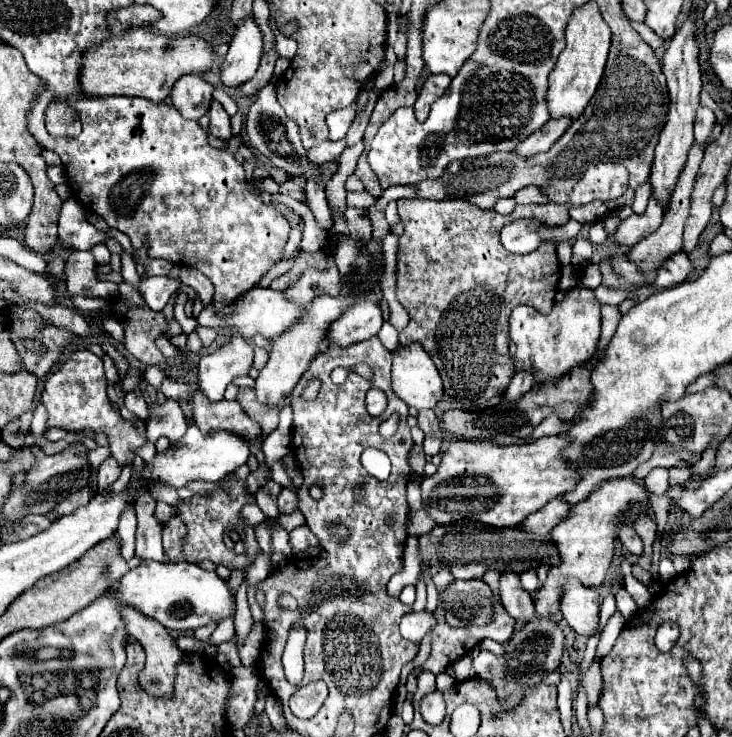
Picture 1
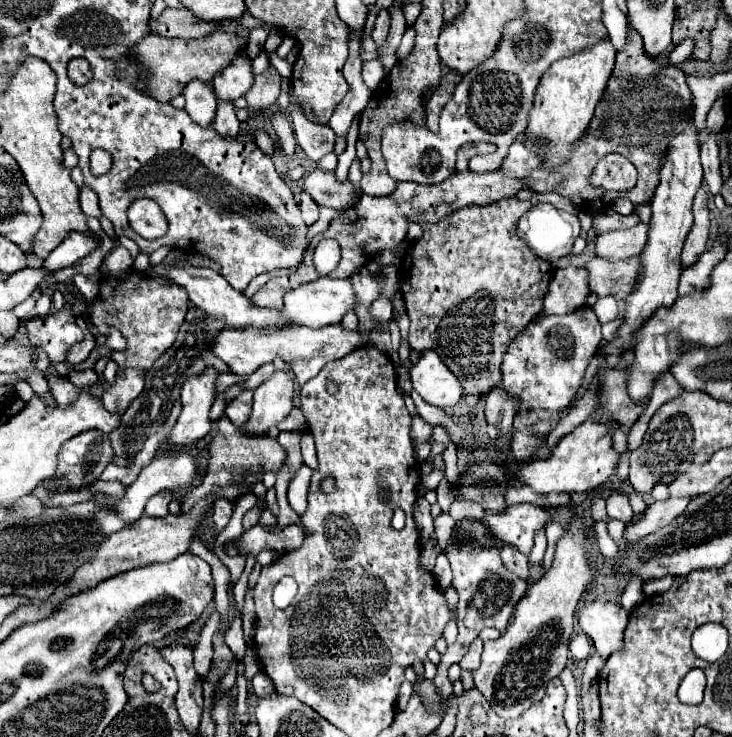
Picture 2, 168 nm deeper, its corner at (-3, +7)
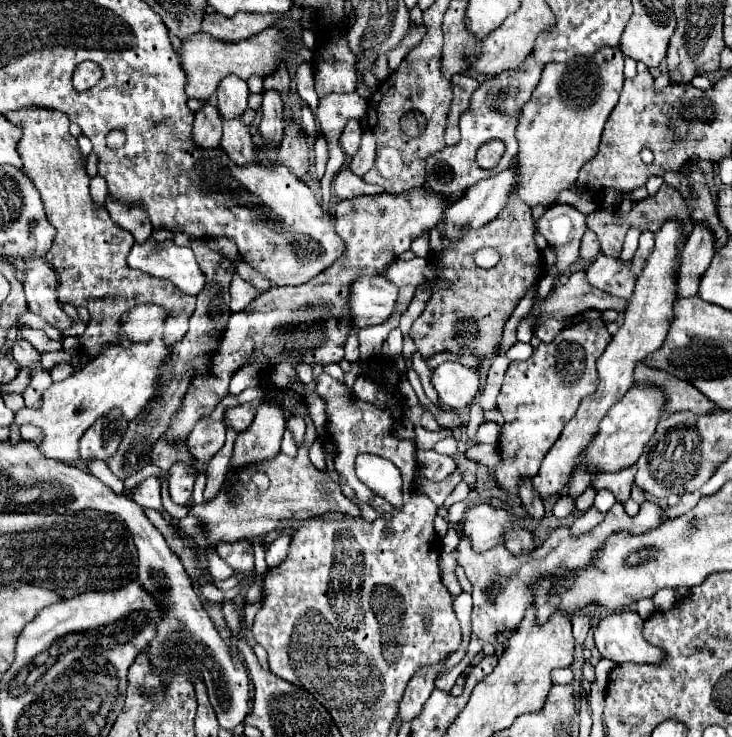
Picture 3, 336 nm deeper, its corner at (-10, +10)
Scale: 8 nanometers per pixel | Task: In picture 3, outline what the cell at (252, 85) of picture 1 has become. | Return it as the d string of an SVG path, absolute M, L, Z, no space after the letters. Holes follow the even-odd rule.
M268 90L264 92L262 100L262 120L260 120L260 136L264 144L268 146L278 146L284 136L284 114L282 114L282 98L278 92Z

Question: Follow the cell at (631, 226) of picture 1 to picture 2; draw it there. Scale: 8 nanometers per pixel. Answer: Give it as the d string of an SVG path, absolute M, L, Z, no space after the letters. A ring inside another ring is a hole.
M637 223L631 229L609 231L597 237L595 251L605 259L627 259L627 255L639 255L647 243L649 225Z

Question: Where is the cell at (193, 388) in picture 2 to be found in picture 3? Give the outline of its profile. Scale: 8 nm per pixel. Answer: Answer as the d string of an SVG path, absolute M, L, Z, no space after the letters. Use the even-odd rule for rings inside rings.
M162 438L158 440L158 444L154 444L152 452L150 452L150 464L156 464L162 470L168 470L174 462L190 462L196 464L196 460L190 456L190 452L186 450L186 446L170 446L166 444Z

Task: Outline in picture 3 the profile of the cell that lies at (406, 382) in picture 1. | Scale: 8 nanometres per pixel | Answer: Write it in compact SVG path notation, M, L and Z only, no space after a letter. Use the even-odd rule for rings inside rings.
M444 362L434 370L432 384L438 390L440 404L456 410L472 404L472 398L480 388L480 378L472 368L466 368L458 362Z

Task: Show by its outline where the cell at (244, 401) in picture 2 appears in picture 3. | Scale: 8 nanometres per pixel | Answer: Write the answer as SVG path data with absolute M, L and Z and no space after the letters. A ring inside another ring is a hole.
M254 400L250 404L240 404L240 406L234 406L234 408L226 408L224 416L222 416L222 422L226 428L232 428L234 432L242 432L246 430L254 416L256 416L256 410L258 406L262 404L262 400Z

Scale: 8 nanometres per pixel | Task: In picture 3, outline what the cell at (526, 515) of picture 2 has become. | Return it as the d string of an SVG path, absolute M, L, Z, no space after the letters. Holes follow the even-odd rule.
M478 504L466 510L466 518L462 522L462 534L470 540L474 552L486 552L496 544L502 544L508 526L520 526L520 524L522 520L516 520L504 508Z

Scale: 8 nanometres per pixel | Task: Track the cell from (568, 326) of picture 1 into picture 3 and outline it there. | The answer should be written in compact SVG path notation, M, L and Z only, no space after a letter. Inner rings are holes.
M572 326L562 330L552 344L540 344L528 360L510 362L496 400L504 418L498 440L502 462L496 466L496 480L510 496L518 496L522 478L532 478L538 472L542 458L562 434L564 424L576 414L582 398L596 392L596 360L610 340L606 326Z

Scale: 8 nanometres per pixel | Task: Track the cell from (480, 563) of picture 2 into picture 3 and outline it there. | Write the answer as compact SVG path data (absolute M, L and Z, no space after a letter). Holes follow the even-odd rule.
M616 502L608 512L606 518L594 526L592 530L580 534L580 536L572 536L570 526L560 526L556 528L540 548L534 548L532 552L522 552L522 554L512 554L508 552L504 546L494 546L486 552L474 552L470 548L470 544L464 540L460 540L458 546L458 556L456 562L464 568L468 580L472 582L474 590L472 590L472 598L474 598L474 610L472 610L472 640L468 646L466 656L448 672L444 672L442 676L438 676L436 680L436 688L442 688L444 692L450 692L454 682L458 680L458 676L466 670L466 666L470 664L470 660L480 654L484 650L486 644L496 644L496 634L498 632L514 632L518 628L518 624L524 618L524 612L528 608L528 604L532 602L534 596L534 586L542 576L554 576L562 570L574 570L574 568L582 568L588 564L588 556L598 548L598 544L602 544L602 540L606 540L606 536L620 532L620 530L628 530L634 534L642 534L650 528L660 526L664 520L664 508L660 504L654 502L644 502L640 506L638 516L628 516L624 512L624 506L620 502Z

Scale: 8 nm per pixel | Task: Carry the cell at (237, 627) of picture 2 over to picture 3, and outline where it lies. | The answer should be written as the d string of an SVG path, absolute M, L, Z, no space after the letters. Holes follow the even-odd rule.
M238 540L238 542L218 542L216 544L218 556L226 560L234 572L242 578L252 578L254 574L254 554L252 554L252 544L248 540Z

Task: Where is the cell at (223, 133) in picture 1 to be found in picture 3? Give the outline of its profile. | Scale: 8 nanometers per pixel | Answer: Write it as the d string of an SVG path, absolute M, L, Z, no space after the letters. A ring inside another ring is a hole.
M224 120L222 150L240 166L254 162L254 144L242 120Z

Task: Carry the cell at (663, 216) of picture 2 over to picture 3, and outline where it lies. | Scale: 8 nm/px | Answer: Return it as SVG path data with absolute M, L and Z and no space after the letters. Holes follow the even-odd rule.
M668 220L664 228L660 228L660 232L656 234L654 252L650 254L642 276L636 280L636 292L624 312L624 324L614 334L612 344L608 344L606 352L598 360L598 376L600 376L598 390L586 400L582 400L576 416L564 426L562 436L558 438L554 448L546 454L538 474L532 478L532 486L538 498L544 500L550 496L560 496L564 492L564 488L568 486L572 478L574 468L578 466L582 452L586 450L590 440L596 436L600 420L634 384L634 366L642 362L646 354L652 354L662 346L666 332L668 332L668 322L672 318L672 304L676 300L674 266L678 262L676 256L678 256L680 238L682 238L682 226L678 220Z

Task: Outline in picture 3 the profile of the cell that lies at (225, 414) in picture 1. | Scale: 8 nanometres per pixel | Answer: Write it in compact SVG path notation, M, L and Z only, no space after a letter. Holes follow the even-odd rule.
M287 395L283 398L284 407L289 409L292 415L300 414L306 420L306 436L298 450L298 456L290 458L280 452L272 460L264 460L256 466L246 466L244 470L230 472L226 486L214 500L192 506L190 514L198 516L204 522L206 538L210 540L210 544L216 544L220 540L252 540L256 536L266 536L272 530L286 530L282 526L282 522L286 520L308 520L328 512L360 516L360 508L342 494L340 484L332 482L326 472L316 470L308 460L308 448L316 438L316 429L305 403L302 399L289 398Z

